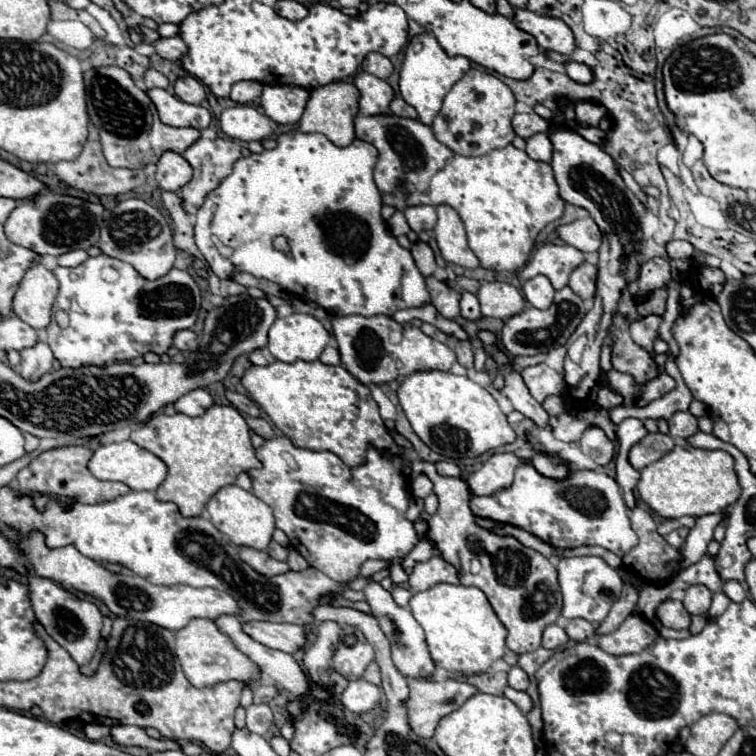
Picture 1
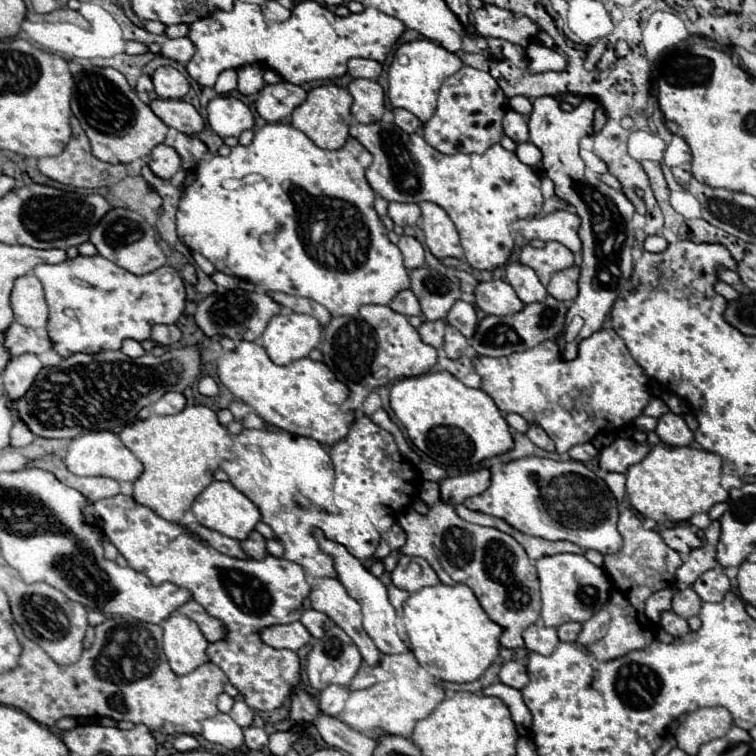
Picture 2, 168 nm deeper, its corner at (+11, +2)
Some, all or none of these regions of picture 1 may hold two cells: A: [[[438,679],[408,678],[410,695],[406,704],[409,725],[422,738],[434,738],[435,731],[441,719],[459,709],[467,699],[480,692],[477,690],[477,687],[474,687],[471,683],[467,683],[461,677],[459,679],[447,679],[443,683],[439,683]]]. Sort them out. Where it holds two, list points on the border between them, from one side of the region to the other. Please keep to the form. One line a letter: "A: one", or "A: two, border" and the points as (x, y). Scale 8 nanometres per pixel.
A: one

